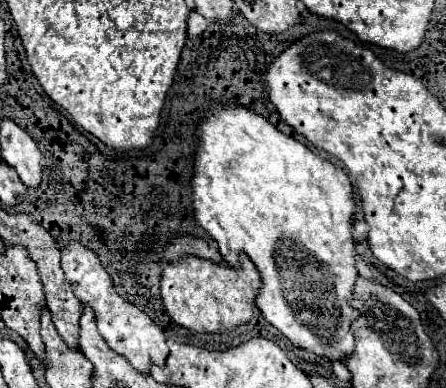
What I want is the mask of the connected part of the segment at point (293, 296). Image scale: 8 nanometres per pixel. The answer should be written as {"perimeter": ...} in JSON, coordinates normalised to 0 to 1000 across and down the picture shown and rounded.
{"perimeter":[[[480,265],[462,307],[444,317],[430,497],[439,575],[484,616],[498,668],[529,693],[534,657],[552,652],[578,688],[587,745],[574,765],[574,791],[592,822],[659,894],[731,930],[771,936],[776,915],[794,905],[785,832],[803,822],[803,802],[785,786],[803,693],[798,616],[789,606],[798,528],[780,451],[740,415],[717,410],[673,363],[628,343],[587,296],[534,271]]]}

